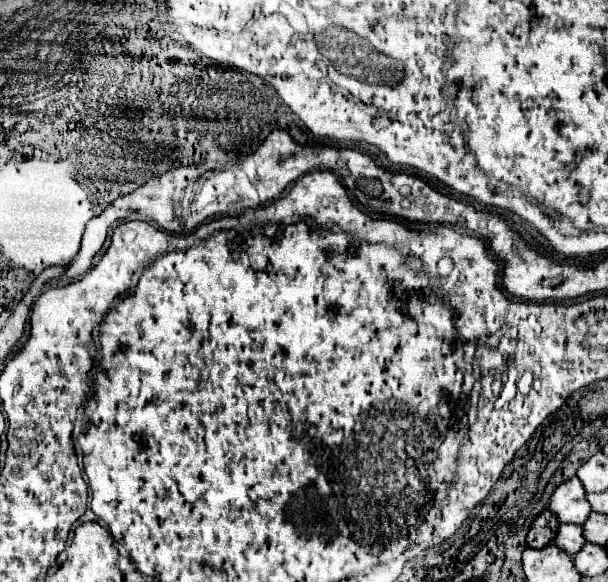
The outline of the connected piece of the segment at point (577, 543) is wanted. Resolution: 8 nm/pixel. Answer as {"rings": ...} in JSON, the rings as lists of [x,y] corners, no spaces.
{"rings":[[[560,524],[558,532],[556,532],[556,538],[554,538],[554,544],[556,544],[562,552],[566,552],[568,556],[570,556],[570,554],[576,554],[576,552],[584,546],[584,536],[582,536],[580,526]]]}

